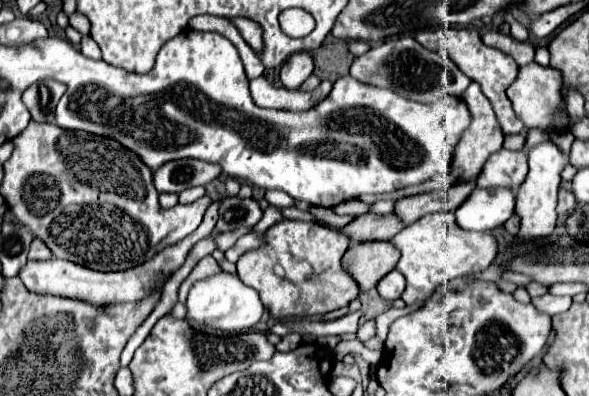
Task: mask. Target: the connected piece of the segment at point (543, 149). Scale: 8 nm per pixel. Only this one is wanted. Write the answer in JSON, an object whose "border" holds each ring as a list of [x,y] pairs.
{"border":[[[543,140],[537,146],[529,148],[527,152],[529,156],[529,174],[525,178],[525,182],[521,184],[521,190],[517,192],[517,206],[515,212],[521,216],[521,238],[543,238],[549,236],[555,228],[555,206],[557,206],[557,192],[559,192],[559,184],[561,184],[561,172],[565,168],[567,154],[551,140]]]}

